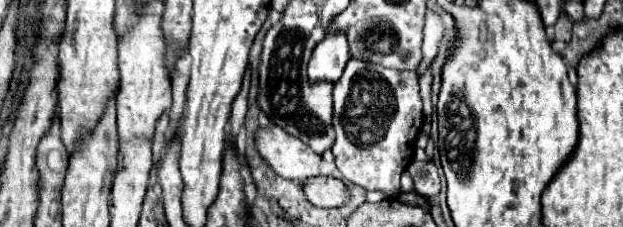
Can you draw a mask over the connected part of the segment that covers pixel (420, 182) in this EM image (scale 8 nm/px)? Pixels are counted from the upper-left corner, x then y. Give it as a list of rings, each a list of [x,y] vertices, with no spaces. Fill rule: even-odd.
[[[412,161],[408,165],[408,173],[414,179],[414,187],[422,197],[434,197],[440,191],[440,177],[434,163]]]

